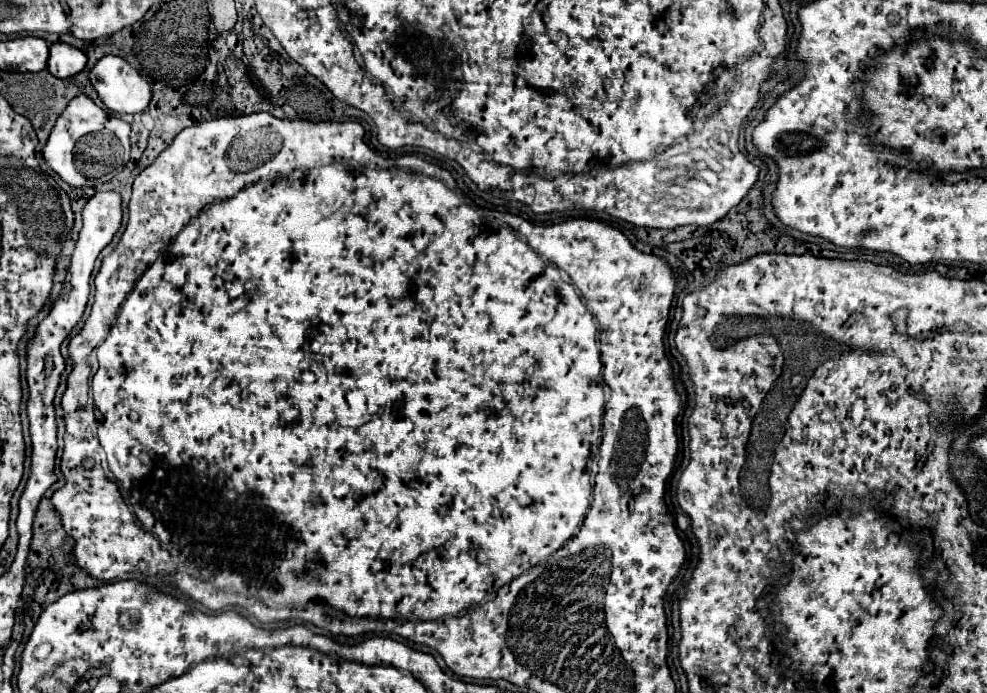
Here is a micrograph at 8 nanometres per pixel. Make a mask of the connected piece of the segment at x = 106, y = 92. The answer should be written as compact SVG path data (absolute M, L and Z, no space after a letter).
M121 57L99 59L89 79L99 99L113 113L143 113L151 101L151 85Z

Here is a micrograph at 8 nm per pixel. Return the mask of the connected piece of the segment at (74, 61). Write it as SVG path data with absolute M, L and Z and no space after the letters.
M55 43L49 49L49 61L47 61L47 69L51 71L51 75L59 77L59 79L69 79L77 73L81 73L87 65L87 57L83 51L65 45L65 43Z

